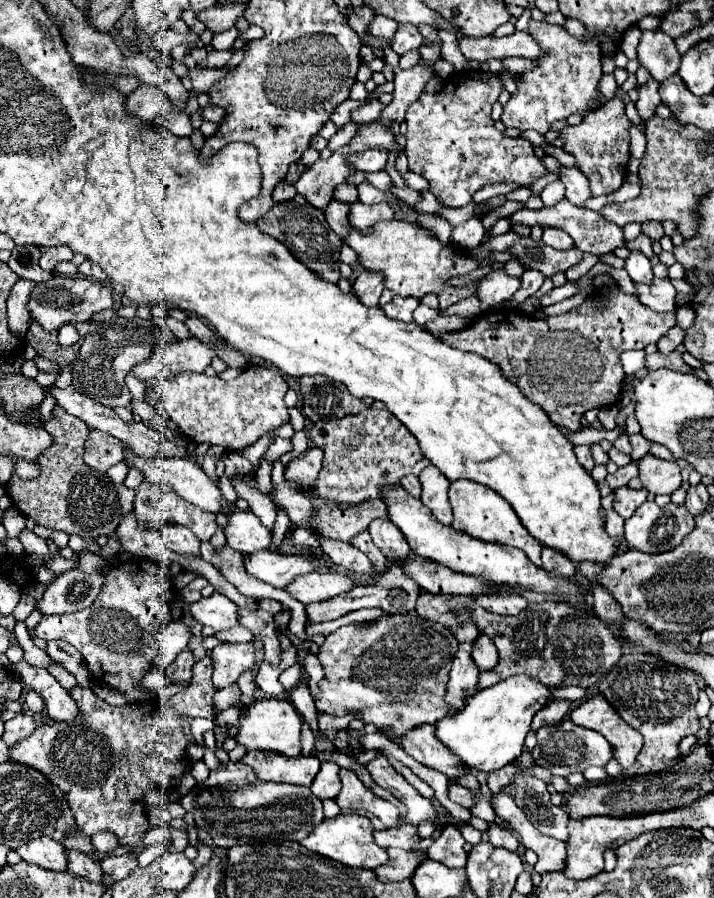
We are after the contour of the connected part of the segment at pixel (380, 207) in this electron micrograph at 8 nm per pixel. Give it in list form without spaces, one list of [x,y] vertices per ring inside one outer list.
[[[355,202],[351,204],[351,212],[349,212],[349,224],[357,228],[361,234],[369,234],[373,230],[373,224],[381,220],[391,220],[391,218],[393,218],[393,210],[389,208],[387,202],[373,204],[373,206]]]

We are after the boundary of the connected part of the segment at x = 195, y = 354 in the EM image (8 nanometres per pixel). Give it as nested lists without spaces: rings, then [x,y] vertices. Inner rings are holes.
[[[185,338],[177,344],[161,342],[155,346],[153,356],[147,362],[137,364],[131,372],[141,380],[153,380],[153,378],[171,378],[181,372],[203,372],[209,364],[215,352],[201,344],[197,338]]]

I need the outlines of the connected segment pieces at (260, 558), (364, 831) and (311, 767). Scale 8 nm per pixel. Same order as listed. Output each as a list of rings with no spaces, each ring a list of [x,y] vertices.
[[[259,550],[255,554],[247,554],[245,560],[245,570],[251,576],[275,588],[287,588],[295,578],[305,576],[315,568],[315,558],[311,554],[279,554]]]
[[[349,814],[349,816],[335,816],[335,818],[325,818],[313,832],[307,836],[301,844],[307,846],[313,852],[319,852],[331,860],[337,860],[341,864],[347,864],[351,868],[365,868],[365,870],[375,870],[377,866],[383,866],[389,862],[387,850],[375,844],[373,840],[373,824],[367,816],[359,814]]]
[[[249,750],[243,760],[247,766],[255,770],[263,780],[269,782],[283,782],[283,784],[297,784],[297,786],[309,786],[319,772],[319,760],[315,756],[297,756],[289,758],[285,754],[277,752],[265,752],[265,750]]]

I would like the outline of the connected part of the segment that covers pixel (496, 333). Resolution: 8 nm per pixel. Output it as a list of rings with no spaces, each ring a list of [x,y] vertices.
[[[621,290],[609,292],[607,298],[609,304],[601,310],[595,310],[593,298],[587,298],[587,314],[575,308],[547,320],[503,308],[477,318],[463,332],[445,334],[441,340],[451,348],[467,350],[495,362],[519,386],[525,398],[541,406],[555,424],[577,432],[579,420],[587,410],[615,406],[619,402],[625,380],[619,362],[621,352],[643,350],[675,326],[675,312],[659,314],[647,310],[635,296]]]

